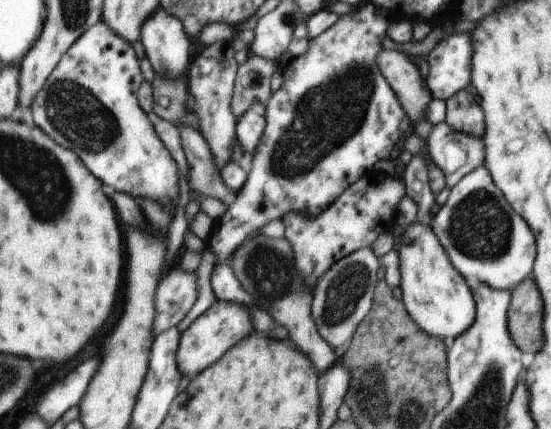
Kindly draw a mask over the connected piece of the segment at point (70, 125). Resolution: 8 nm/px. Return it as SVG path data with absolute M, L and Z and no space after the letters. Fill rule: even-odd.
M99 21L69 48L62 61L51 73L38 97L30 106L32 119L57 144L71 149L82 158L91 172L99 176L105 184L113 186L119 192L131 196L151 196L153 200L171 200L172 211L179 198L179 166L173 160L171 152L165 148L155 126L151 124L146 109L139 104L138 92L144 77L142 64L137 58L135 48L110 24Z

